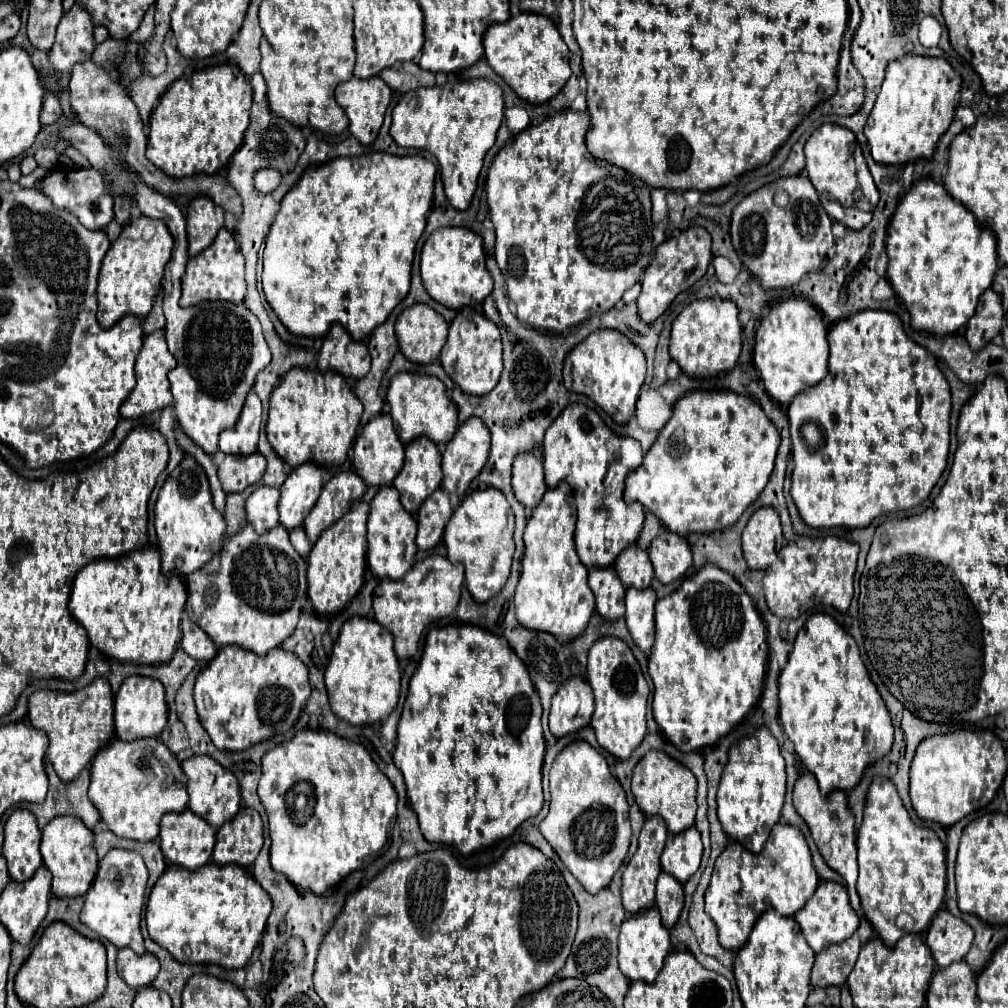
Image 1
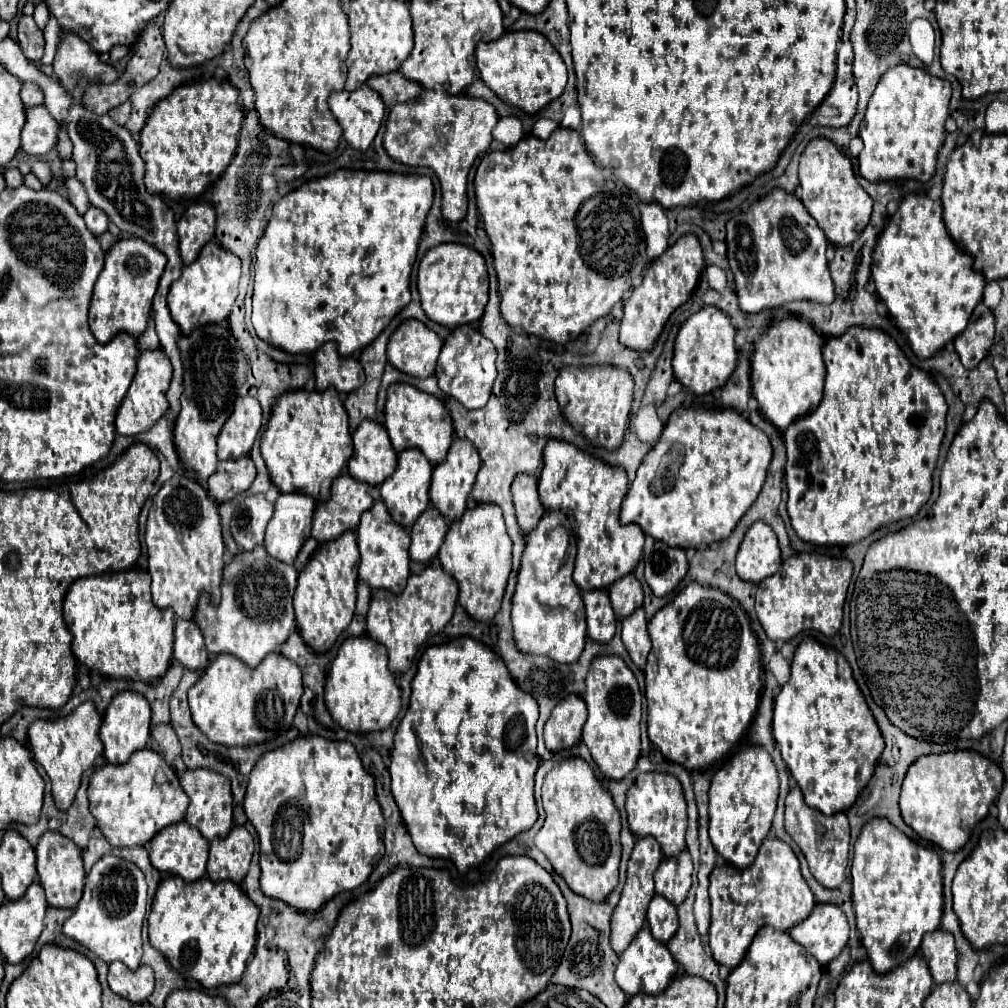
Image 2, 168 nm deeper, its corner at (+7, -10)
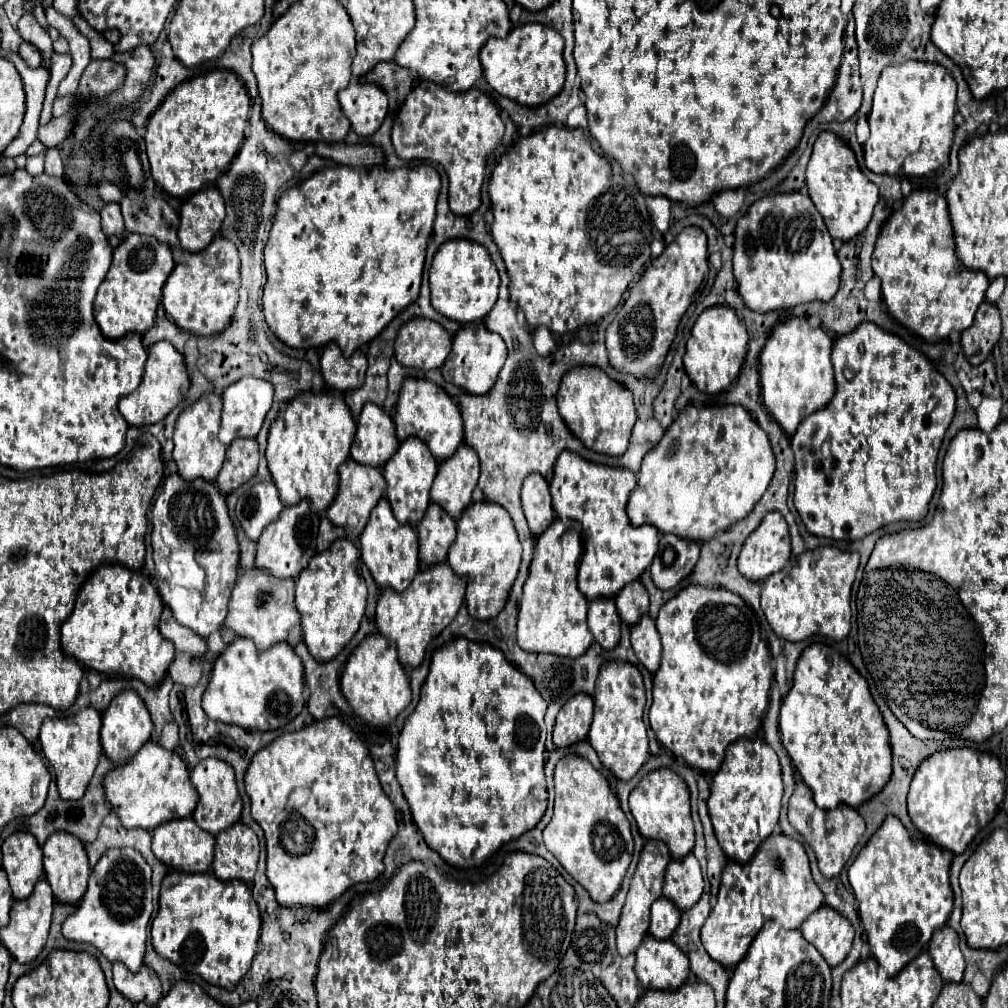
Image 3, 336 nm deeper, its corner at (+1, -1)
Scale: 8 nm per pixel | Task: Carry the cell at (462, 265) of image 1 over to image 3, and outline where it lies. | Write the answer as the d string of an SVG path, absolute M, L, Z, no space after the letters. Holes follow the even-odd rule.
M448 239L442 243L430 265L432 307L458 323L472 323L490 313L498 297L500 277L488 251L470 239Z

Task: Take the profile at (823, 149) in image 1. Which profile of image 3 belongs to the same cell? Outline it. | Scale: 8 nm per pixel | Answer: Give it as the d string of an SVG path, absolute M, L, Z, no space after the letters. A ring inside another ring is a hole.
M822 131L814 143L806 169L806 189L818 213L824 217L830 235L842 241L850 241L866 229L878 203L878 187L860 171L854 151L830 131Z

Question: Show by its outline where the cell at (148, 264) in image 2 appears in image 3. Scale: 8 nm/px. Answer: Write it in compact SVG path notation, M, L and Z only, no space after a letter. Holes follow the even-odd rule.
M128 233L126 239L114 249L112 265L98 287L94 301L94 317L100 325L100 331L106 339L120 339L130 331L144 333L152 327L158 303L162 299L162 287L168 275L174 269L172 251L166 243L160 243L156 237Z

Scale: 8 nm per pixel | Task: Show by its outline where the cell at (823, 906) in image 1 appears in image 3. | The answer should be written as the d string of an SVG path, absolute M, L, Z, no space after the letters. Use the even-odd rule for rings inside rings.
M822 905L802 923L800 931L824 955L830 967L842 963L852 949L854 927L838 911L832 911L832 907Z

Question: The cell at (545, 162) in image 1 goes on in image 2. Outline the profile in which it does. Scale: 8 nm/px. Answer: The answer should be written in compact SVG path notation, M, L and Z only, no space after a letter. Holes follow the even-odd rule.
M556 128L548 140L540 140L532 134L528 134L514 148L508 148L504 152L486 154L476 168L474 188L476 188L478 212L484 220L484 228L490 238L490 244L492 244L492 256L494 256L494 266L496 266L496 274L498 274L498 290L502 296L502 302L500 302L502 318L512 328L520 328L526 334L534 334L538 338L552 340L558 344L576 340L588 326L592 326L598 318L608 316L610 310L626 298L626 294L634 288L634 282L638 282L642 278L642 272L648 266L646 252L644 252L646 240L644 240L644 232L642 232L642 224L640 224L640 210L636 206L634 196L624 186L622 188L616 186L612 180L608 180L602 174L602 170L594 164L592 156L586 152L584 144L580 142L580 134L576 130Z

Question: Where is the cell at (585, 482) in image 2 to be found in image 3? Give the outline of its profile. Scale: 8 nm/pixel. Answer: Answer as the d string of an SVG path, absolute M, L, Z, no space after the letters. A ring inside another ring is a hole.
M562 451L556 459L550 479L550 493L558 517L578 521L584 541L584 553L578 567L578 589L592 601L596 597L614 597L626 583L638 579L650 567L658 549L658 531L654 525L634 527L626 515L626 501L636 487L636 475L630 469L606 467L584 461L574 451Z

